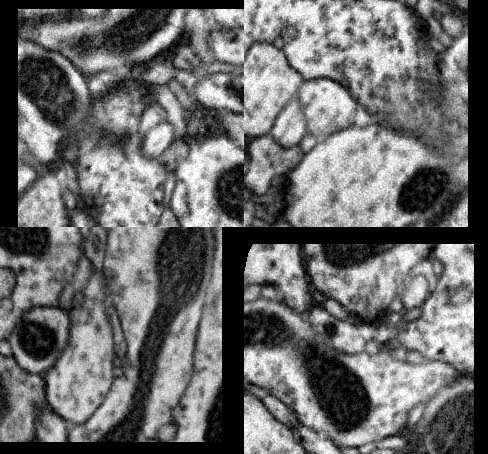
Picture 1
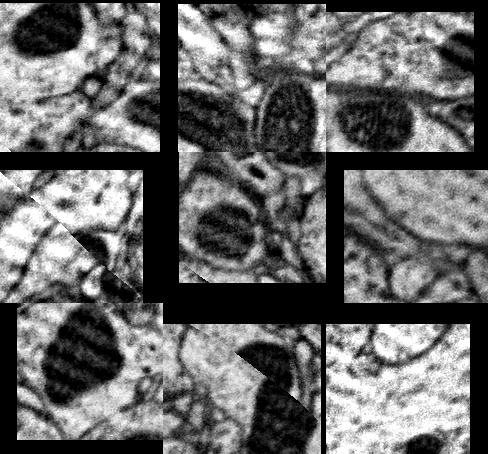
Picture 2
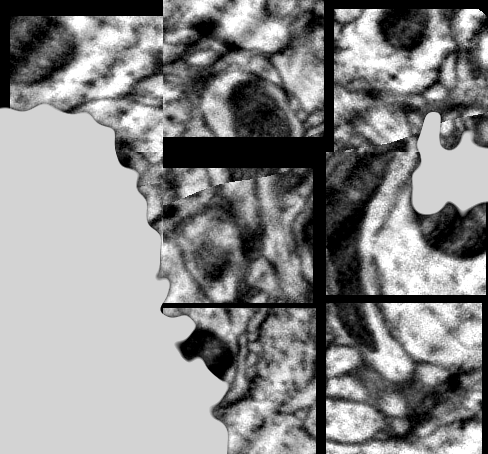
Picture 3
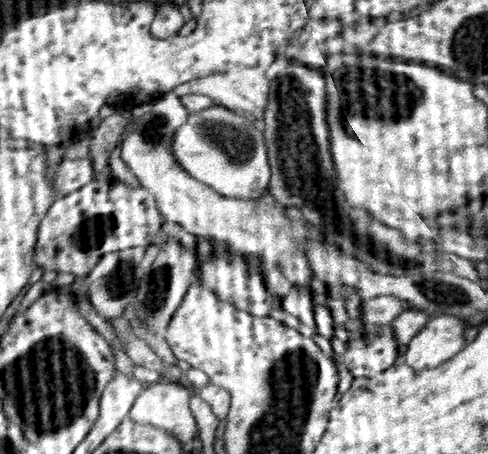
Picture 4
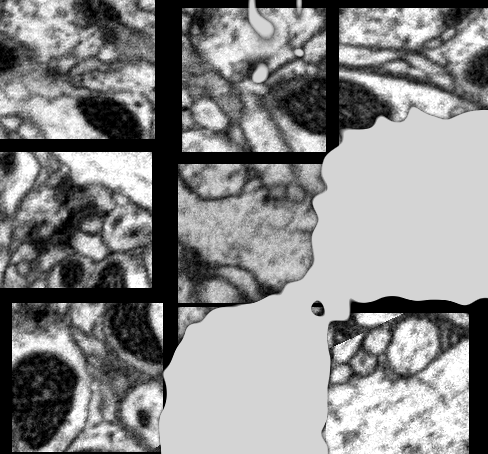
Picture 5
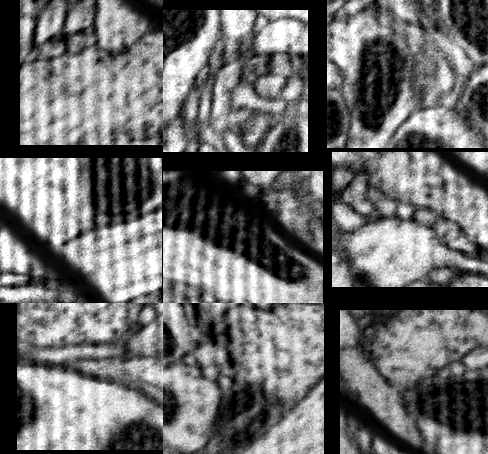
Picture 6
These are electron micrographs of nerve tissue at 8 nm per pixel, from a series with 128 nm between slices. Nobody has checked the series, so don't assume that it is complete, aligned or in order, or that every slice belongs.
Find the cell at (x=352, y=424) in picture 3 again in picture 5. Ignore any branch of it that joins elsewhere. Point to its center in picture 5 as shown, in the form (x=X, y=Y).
(x=416, y=342)

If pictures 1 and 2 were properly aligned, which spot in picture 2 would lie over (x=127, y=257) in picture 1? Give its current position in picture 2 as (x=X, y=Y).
(x=1, y=265)

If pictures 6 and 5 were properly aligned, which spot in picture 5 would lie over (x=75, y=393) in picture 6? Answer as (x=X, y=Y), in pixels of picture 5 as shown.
(x=393, y=92)

